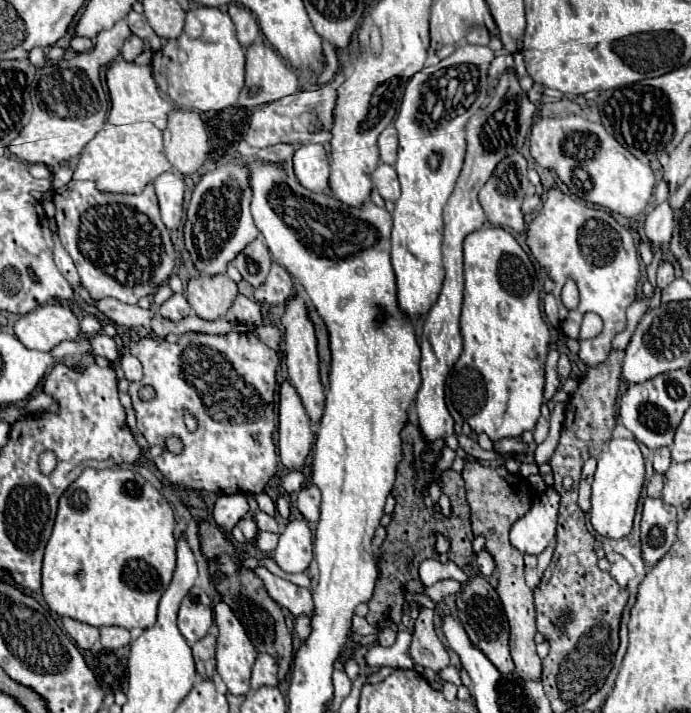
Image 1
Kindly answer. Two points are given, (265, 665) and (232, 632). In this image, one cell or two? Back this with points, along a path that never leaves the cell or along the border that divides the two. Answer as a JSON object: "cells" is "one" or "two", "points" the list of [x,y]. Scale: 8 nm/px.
{"cells":"two","points":[[252,691],[251,674],[254,663],[256,662],[257,652]]}

